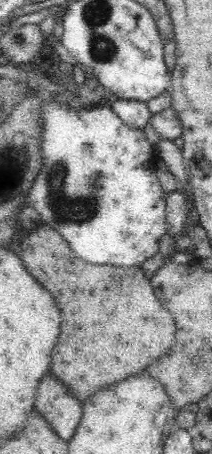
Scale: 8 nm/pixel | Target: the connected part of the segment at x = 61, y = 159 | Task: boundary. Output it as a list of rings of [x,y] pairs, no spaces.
[[[48,98],[42,114],[43,170],[29,192],[27,205],[38,212],[41,220],[52,227],[85,262],[139,266],[160,252],[161,238],[166,234],[166,200],[154,162],[158,158],[142,130],[133,129],[109,107],[92,104],[74,110]]]

